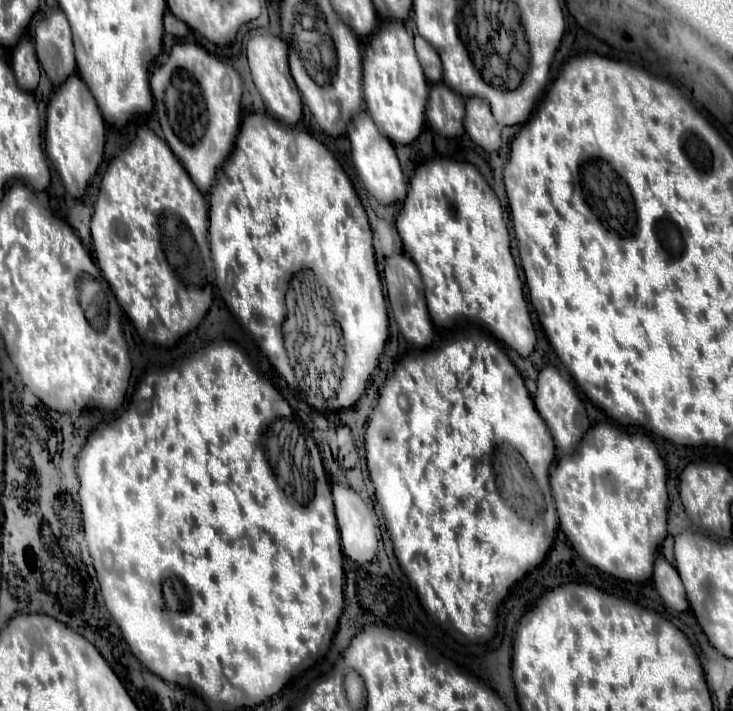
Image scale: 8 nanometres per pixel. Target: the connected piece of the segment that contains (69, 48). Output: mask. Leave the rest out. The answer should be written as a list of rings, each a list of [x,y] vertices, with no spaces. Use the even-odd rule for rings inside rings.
[[[54,7],[48,13],[48,17],[38,23],[34,43],[40,65],[54,85],[62,83],[66,77],[76,73],[70,23],[66,21],[62,9]]]

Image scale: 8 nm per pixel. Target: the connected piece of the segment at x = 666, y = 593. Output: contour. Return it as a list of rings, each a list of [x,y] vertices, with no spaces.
[[[664,555],[656,557],[654,563],[654,585],[660,593],[660,597],[664,599],[664,603],[674,609],[674,611],[684,611],[688,609],[688,601],[686,601],[686,591],[682,585],[682,579],[678,577],[678,571],[674,569],[672,563],[668,563],[664,559]]]

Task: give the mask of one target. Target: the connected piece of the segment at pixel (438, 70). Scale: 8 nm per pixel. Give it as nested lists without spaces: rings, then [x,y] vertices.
[[[414,33],[414,39],[416,39],[416,53],[418,53],[418,59],[424,69],[426,79],[430,83],[440,81],[442,79],[442,63],[440,63],[438,53],[434,53],[434,47],[420,33]]]

